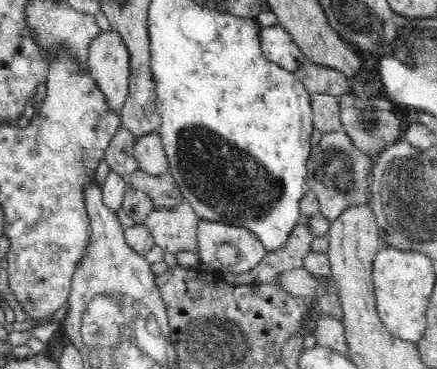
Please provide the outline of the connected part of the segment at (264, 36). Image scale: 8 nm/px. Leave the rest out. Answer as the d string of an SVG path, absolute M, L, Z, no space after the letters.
M279 23L259 27L258 40L264 56L284 69L293 72L305 59L304 53L292 40L290 33Z

